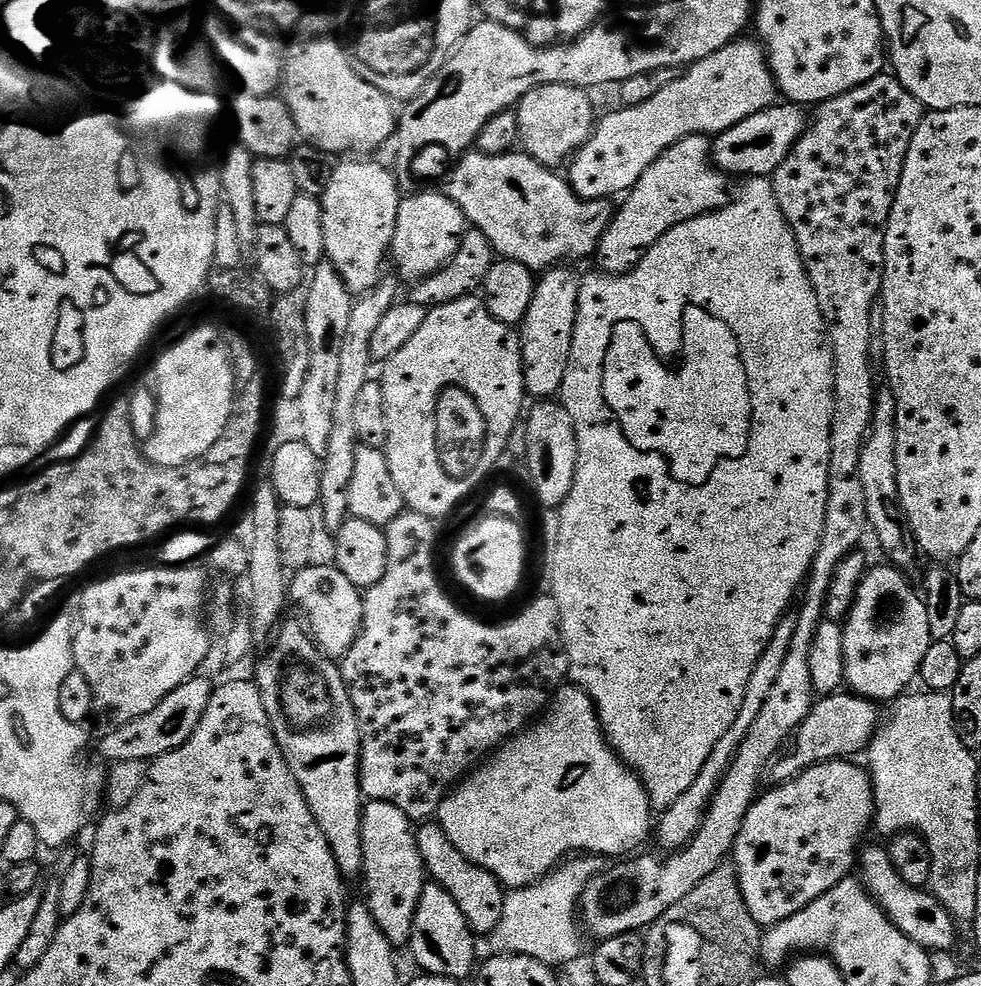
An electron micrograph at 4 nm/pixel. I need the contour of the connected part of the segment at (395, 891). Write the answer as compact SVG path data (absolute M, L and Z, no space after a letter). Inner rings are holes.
M381 800L365 803L362 818L362 884L368 887L368 908L374 914L382 934L386 934L393 946L407 945L411 941L418 902L426 887L424 859L418 850L416 833L413 820L398 810L398 806L390 806L390 802Z

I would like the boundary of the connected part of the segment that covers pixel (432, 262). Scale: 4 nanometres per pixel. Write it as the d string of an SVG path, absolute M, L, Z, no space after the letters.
M443 191L420 192L409 200L408 197L401 199L390 249L390 260L396 263L395 271L399 279L407 282L427 280L442 270L450 258L454 258L465 231L466 221L462 210Z

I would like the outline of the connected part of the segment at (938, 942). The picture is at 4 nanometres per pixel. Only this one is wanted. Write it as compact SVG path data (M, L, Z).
M865 847L858 857L858 864L861 869L864 867L862 883L868 889L868 895L879 904L890 922L894 922L894 926L902 930L902 934L906 934L906 938L918 942L918 946L922 946L930 954L948 952L955 946L958 925L946 906L942 906L939 898L931 891L902 882L898 870L894 870L887 847Z

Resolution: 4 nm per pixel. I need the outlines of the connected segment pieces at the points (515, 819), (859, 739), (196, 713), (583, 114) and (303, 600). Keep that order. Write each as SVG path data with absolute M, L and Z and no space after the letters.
M568 682L556 689L556 694L552 697L546 711L535 723L525 728L515 738L501 744L490 758L485 759L463 783L453 788L444 797L444 801L440 803L438 822L442 826L442 830L446 830L446 838L450 838L450 842L454 842L454 846L458 846L458 850L462 850L462 854L470 862L485 868L495 880L499 880L504 885L505 889L511 890L525 888L536 883L543 876L547 876L561 861L573 854L591 854L601 858L607 858L607 856L624 858L635 853L637 851L635 848L647 836L649 839L650 833L653 831L654 809L648 797L648 791L644 788L644 783L608 744L596 713L596 703L582 689Z
M844 690L837 692L835 696L819 697L813 703L810 714L806 714L802 726L796 731L794 743L791 745L792 752L785 751L772 761L771 783L785 784L807 768L813 768L815 764L824 764L827 760L852 758L855 757L855 752L863 753L876 734L878 727L876 708L877 705L866 697L849 694Z
M197 674L188 680L174 694L166 694L150 714L142 714L142 718L134 718L134 722L117 724L100 740L100 756L108 760L109 765L118 762L151 762L160 756L178 750L198 730L198 722L202 722L202 714L206 714L206 706L210 706L210 698L214 691L214 684Z
M543 84L530 90L530 94L520 99L514 109L520 127L519 147L529 156L533 156L537 162L553 170L559 169L558 166L563 160L564 163L571 161L582 145L591 138L592 130L598 123L597 113L592 113L592 100L588 96L591 95L585 89L565 84Z
M308 565L295 573L289 583L289 595L308 615L308 626L313 639L325 655L340 660L352 648L364 625L364 598L358 589L335 565Z

